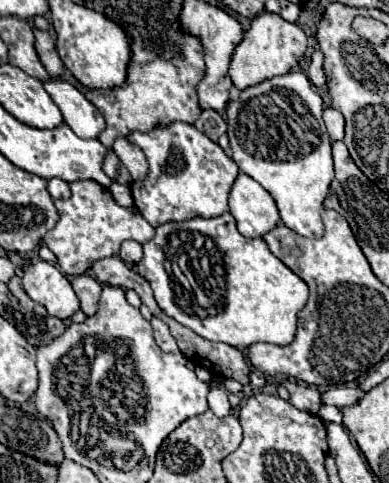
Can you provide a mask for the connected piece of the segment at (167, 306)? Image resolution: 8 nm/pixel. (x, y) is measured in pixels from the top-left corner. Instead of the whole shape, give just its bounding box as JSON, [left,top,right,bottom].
[137,212,309,350]

